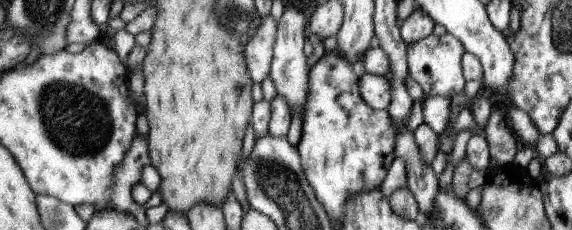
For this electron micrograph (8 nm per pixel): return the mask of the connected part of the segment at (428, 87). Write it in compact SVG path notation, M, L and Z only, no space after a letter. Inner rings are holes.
M446 32L442 36L431 33L406 46L408 76L419 84L425 97L439 95L450 98L462 92L465 80L460 60L465 51L463 45L451 33Z

